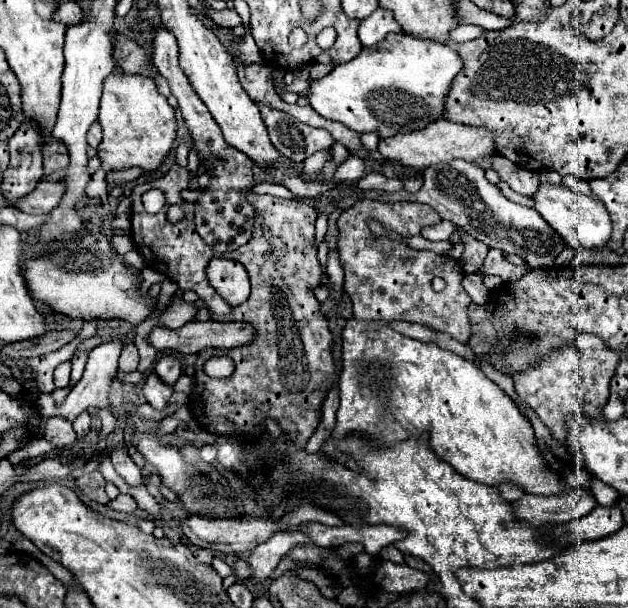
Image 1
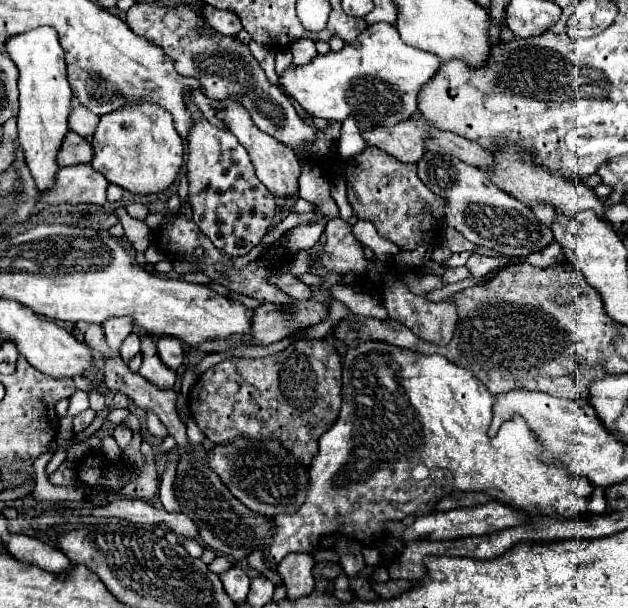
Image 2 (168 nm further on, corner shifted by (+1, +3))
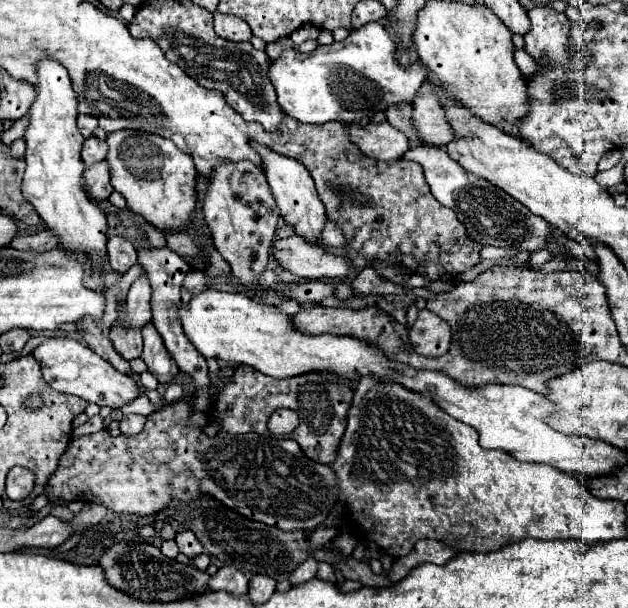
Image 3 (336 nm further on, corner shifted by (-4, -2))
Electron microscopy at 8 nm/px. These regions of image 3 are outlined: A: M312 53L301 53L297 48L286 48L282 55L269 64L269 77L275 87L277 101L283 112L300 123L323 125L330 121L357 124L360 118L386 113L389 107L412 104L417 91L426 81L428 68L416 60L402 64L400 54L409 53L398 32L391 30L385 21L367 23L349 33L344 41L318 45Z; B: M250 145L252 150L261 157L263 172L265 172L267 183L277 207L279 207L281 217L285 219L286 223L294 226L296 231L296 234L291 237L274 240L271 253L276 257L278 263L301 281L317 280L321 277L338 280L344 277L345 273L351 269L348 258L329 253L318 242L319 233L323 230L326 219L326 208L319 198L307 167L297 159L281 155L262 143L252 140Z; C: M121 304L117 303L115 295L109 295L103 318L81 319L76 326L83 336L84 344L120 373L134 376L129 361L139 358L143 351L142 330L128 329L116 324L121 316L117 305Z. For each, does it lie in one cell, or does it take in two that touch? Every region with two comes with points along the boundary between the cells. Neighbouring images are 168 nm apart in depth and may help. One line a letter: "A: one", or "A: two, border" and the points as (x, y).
A: one
B: two, border (296, 234), (303, 236), (310, 242), (318, 243)
C: two, border (116, 324), (110, 329), (110, 341), (112, 346), (128, 361)

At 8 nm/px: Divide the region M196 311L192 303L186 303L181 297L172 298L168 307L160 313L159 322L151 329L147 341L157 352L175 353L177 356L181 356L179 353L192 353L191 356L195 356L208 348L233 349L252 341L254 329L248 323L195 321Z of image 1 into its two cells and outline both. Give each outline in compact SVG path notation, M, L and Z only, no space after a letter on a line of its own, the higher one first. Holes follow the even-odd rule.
M181 297L172 298L168 307L160 313L158 324L167 328L179 328L194 321L196 311L192 303L186 303Z
M194 320L187 322L186 325L180 326L179 328L167 328L166 326L157 324L151 329L147 341L153 345L157 352L175 353L177 356L181 356L179 353L192 353L191 356L195 356L208 348L233 349L233 347L241 346L252 341L252 336L254 336L254 329L250 328L248 323L245 322Z

